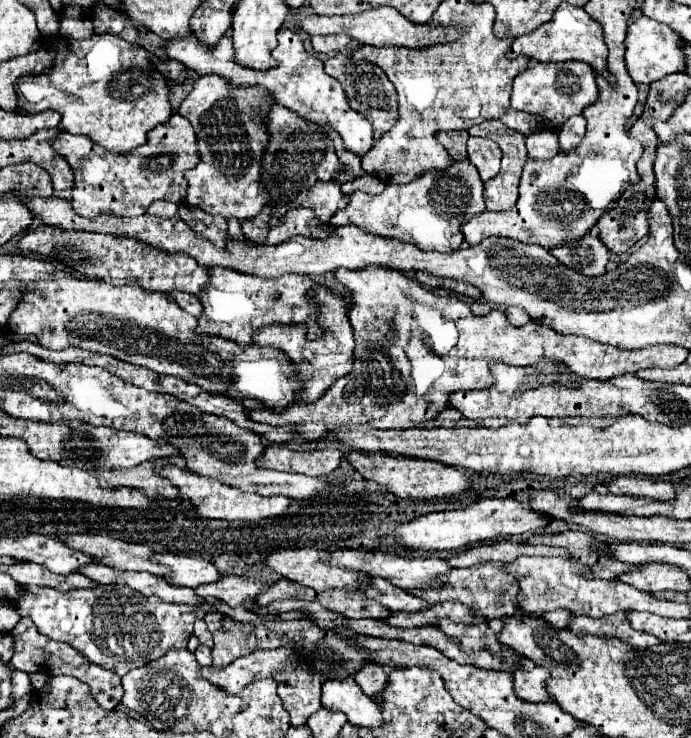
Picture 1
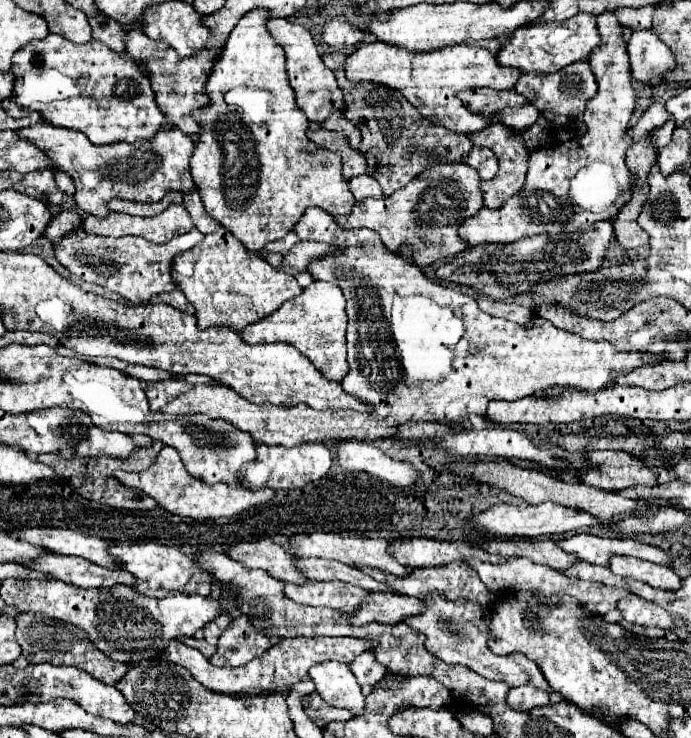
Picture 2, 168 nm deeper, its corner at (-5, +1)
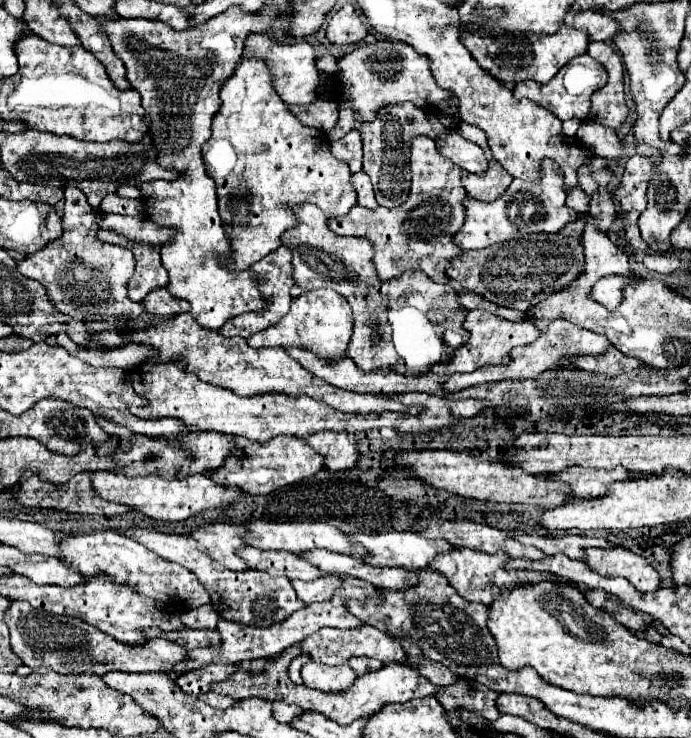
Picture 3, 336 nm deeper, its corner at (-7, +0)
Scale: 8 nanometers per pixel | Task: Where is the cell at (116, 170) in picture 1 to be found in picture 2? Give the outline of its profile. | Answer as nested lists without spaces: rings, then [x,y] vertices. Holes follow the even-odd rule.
[[[45,121],[19,129],[17,135],[23,141],[39,147],[51,161],[51,167],[67,173],[77,191],[75,203],[87,215],[105,217],[109,213],[107,201],[113,197],[139,201],[139,203],[155,203],[161,201],[169,191],[189,193],[195,191],[195,183],[189,171],[189,159],[193,155],[193,139],[181,133],[179,129],[159,131],[155,137],[135,143],[109,143],[109,145],[93,145],[83,133],[71,129],[59,129]]]

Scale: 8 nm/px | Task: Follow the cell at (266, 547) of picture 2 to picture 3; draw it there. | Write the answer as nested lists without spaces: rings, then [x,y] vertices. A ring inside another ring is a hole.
[[[205,524],[199,530],[195,530],[191,536],[199,542],[201,548],[205,548],[209,552],[209,556],[219,562],[221,566],[229,568],[229,570],[239,570],[245,572],[249,570],[249,566],[245,566],[245,562],[241,562],[241,558],[237,558],[237,550],[241,546],[247,546],[247,542],[243,542],[243,538],[249,532],[245,530],[245,526],[233,526],[233,524]]]

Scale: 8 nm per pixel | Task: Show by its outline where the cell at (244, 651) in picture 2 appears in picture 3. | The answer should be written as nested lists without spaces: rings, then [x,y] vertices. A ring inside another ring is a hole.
[[[209,664],[209,666],[203,666],[199,670],[191,670],[187,674],[177,676],[177,686],[181,686],[181,690],[185,690],[187,694],[201,696],[201,694],[211,690],[213,682],[221,682],[221,680],[229,678],[235,668],[237,668],[237,664],[229,664],[229,666]]]

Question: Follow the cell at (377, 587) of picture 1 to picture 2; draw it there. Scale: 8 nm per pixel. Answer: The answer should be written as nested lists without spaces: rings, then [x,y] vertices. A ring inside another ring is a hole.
[[[295,557],[295,567],[309,579],[313,581],[331,581],[331,579],[339,579],[351,585],[359,585],[361,589],[367,591],[389,591],[387,585],[375,581],[373,577],[365,575],[363,571],[343,565],[339,561],[331,561],[331,559],[315,559],[315,557]]]

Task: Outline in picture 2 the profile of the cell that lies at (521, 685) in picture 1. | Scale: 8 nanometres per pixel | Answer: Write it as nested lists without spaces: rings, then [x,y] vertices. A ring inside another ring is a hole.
[[[523,685],[507,691],[507,705],[511,705],[511,709],[515,711],[527,711],[533,707],[543,707],[547,703],[549,703],[547,693],[539,689],[531,689],[531,685]]]

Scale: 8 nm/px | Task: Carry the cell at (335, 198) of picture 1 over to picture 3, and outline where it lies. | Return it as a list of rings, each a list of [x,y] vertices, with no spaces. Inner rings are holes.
[[[243,56],[239,66],[233,70],[233,74],[223,82],[223,88],[221,88],[221,108],[219,112],[215,114],[213,118],[213,134],[211,138],[205,142],[203,146],[203,160],[205,160],[205,168],[207,168],[207,174],[215,180],[217,184],[217,198],[219,198],[219,214],[221,214],[221,220],[223,220],[223,226],[227,230],[227,236],[231,238],[231,248],[233,248],[233,258],[231,262],[227,264],[229,270],[247,270],[251,268],[257,260],[261,260],[265,254],[277,250],[281,246],[281,234],[285,230],[289,230],[291,226],[295,226],[295,218],[297,216],[289,216],[289,210],[293,206],[301,206],[305,202],[311,202],[311,204],[317,204],[329,218],[341,218],[345,214],[349,214],[351,206],[357,204],[357,192],[353,190],[351,186],[351,172],[349,172],[349,164],[347,162],[341,162],[337,160],[331,152],[329,152],[329,140],[327,136],[321,136],[319,130],[313,130],[309,126],[303,126],[289,110],[289,106],[285,102],[281,102],[279,94],[275,92],[275,86],[273,86],[273,74],[267,66],[265,60],[261,58],[255,58],[255,56]]]

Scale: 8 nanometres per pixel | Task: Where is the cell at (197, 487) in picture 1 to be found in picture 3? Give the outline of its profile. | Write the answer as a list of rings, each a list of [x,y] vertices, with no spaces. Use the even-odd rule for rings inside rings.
[[[95,472],[93,488],[97,494],[109,502],[119,502],[143,512],[149,518],[165,520],[165,522],[183,522],[195,514],[201,514],[209,508],[227,508],[231,504],[231,496],[219,484],[215,484],[207,474],[197,474],[191,478],[161,478],[159,474],[147,474],[141,478],[125,478],[123,474],[113,472]]]

